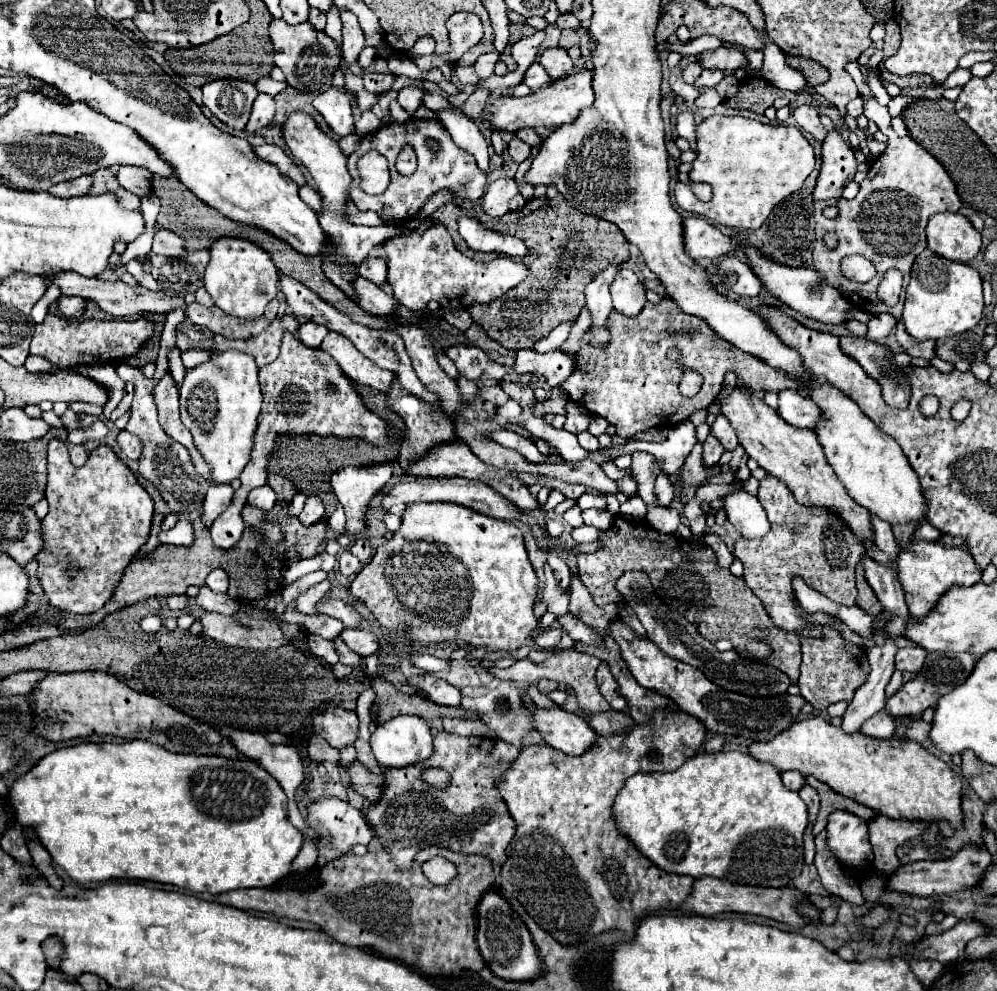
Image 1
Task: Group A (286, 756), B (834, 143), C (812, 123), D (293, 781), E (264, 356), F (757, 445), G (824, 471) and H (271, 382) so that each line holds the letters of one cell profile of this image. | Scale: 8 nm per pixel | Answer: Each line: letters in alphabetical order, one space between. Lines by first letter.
A D
B
C
E
F G
H

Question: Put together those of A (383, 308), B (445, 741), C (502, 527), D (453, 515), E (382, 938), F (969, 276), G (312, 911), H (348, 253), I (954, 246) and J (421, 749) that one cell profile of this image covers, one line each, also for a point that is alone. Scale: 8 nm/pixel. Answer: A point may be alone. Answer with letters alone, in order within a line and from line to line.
A
B
C D
E G
F
H
I
J

